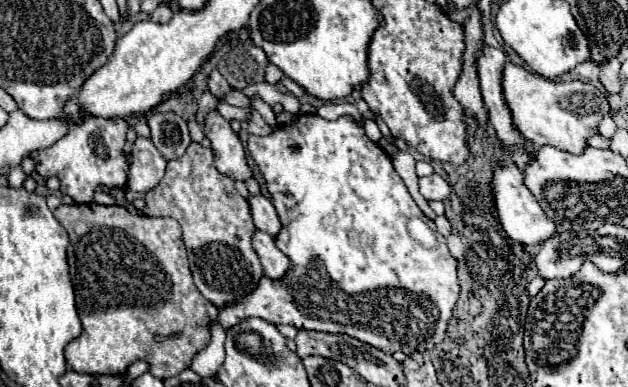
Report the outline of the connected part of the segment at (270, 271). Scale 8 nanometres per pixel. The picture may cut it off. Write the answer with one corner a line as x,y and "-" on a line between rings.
256,230
252,234
252,246
254,246
254,250
256,250
256,254
264,266
264,274
272,280
282,278
290,266
290,260
276,248
274,238
270,234

